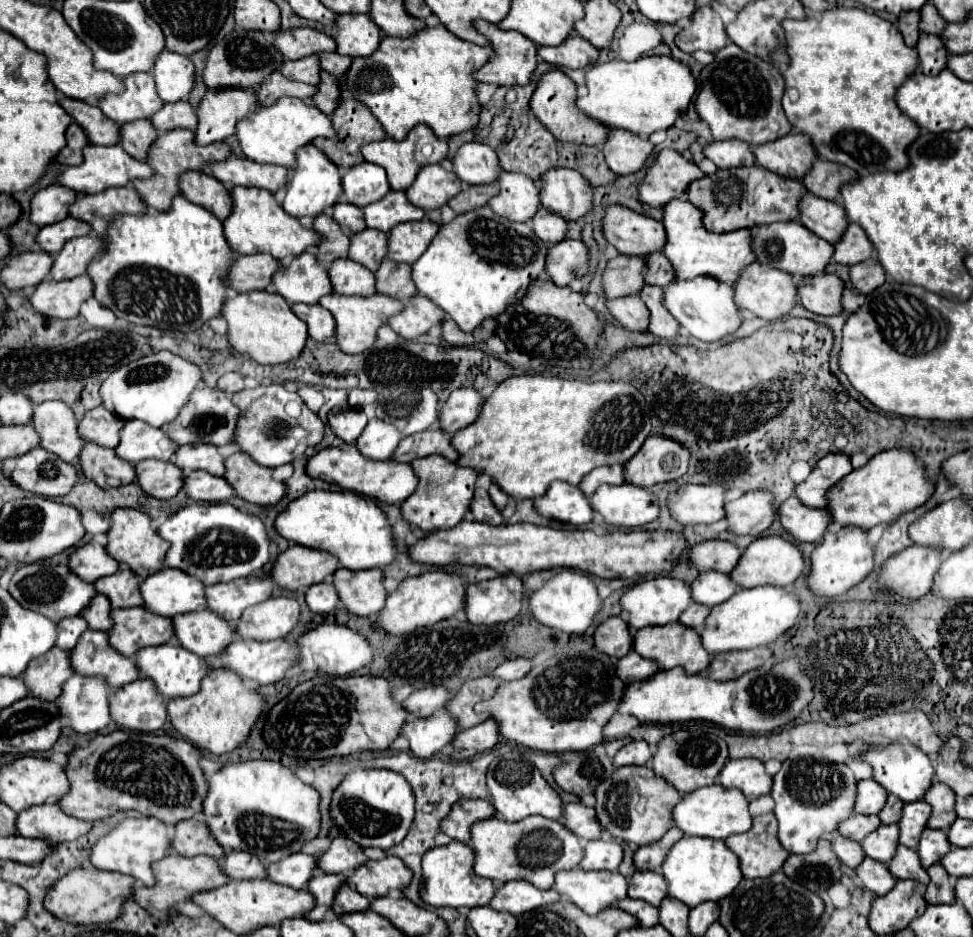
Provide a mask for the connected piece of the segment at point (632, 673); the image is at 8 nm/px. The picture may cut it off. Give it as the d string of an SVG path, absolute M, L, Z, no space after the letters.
M630 651L626 657L618 659L618 663L616 663L616 673L626 683L644 681L644 679L652 677L656 671L660 671L658 663L652 659L640 657L636 651Z

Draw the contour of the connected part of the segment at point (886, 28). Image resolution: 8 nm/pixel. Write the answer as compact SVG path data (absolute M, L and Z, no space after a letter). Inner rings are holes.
M837 6L820 17L806 17L800 21L782 21L786 37L786 53L790 65L784 73L785 92L781 104L792 127L808 135L816 147L818 157L846 165L858 175L876 171L902 171L908 167L908 145L918 137L918 125L902 115L896 107L896 89L918 69L918 55L906 47L900 31L886 19L858 7Z

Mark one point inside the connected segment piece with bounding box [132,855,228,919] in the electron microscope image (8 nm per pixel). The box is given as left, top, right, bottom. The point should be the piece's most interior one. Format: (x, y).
(177, 878)

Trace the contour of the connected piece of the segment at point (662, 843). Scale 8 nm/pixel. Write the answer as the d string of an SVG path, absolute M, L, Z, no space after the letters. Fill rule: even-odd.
M672 827L660 841L654 841L652 845L642 845L638 847L638 851L634 853L634 867L636 869L648 869L648 871L660 871L660 865L670 849L670 845L674 845L684 833L676 827Z

